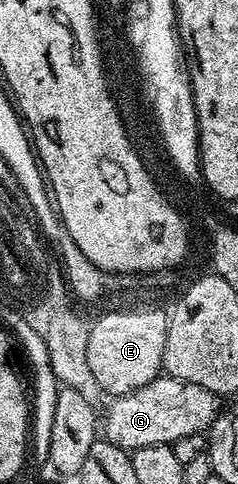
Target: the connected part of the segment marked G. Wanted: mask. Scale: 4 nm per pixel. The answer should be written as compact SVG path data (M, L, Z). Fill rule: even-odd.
M160 374L153 382L110 402L105 439L128 450L158 444L172 445L186 436L198 436L217 415L215 393L166 374Z

